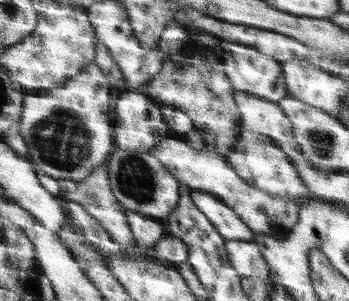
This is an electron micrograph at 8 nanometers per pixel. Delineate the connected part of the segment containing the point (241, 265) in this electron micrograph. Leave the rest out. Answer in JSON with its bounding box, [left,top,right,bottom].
[226,240,269,280]

